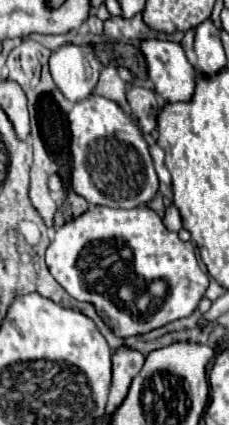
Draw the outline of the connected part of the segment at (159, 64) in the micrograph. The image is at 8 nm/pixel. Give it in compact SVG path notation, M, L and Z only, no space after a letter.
M145 40L141 50L147 58L149 80L165 104L189 102L195 92L195 68L187 62L181 46L175 42Z

